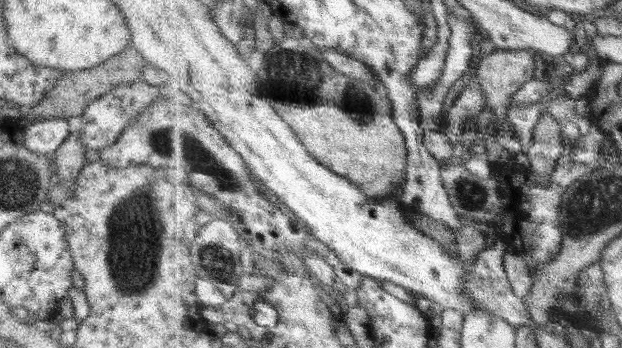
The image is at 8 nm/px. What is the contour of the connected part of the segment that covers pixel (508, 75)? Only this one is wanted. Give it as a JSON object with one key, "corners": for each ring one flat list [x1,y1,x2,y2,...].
{"corners":[[528,48,522,50,500,50,494,49,480,62,477,69,478,80,481,82,486,98,488,98,488,107,495,111,498,118,506,120,509,113,512,112,510,104,514,96,522,90,522,87,531,80,540,75,542,67,537,57,537,53]]}

